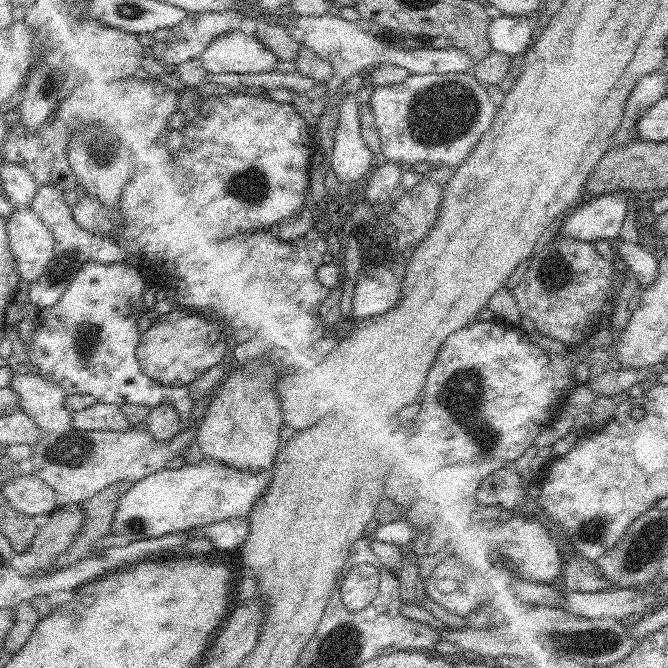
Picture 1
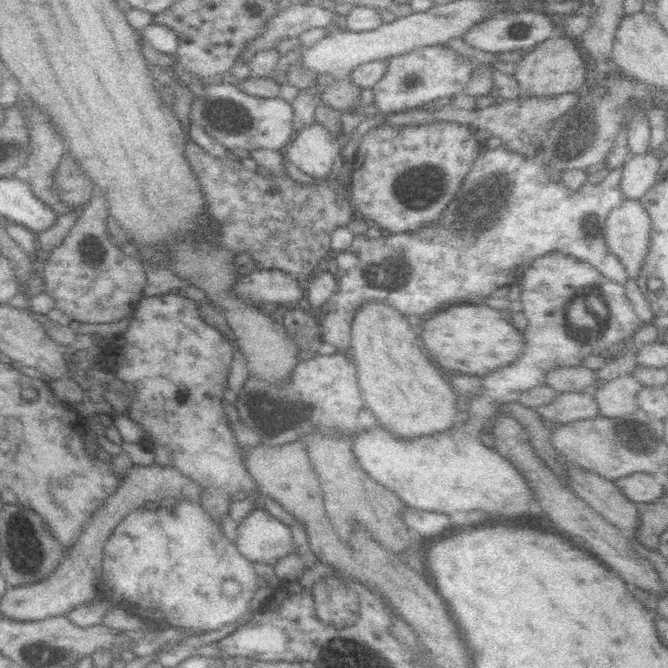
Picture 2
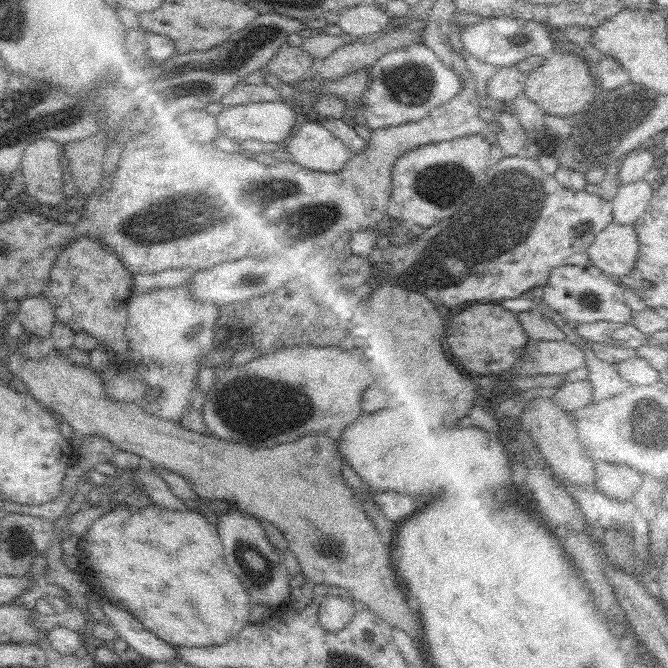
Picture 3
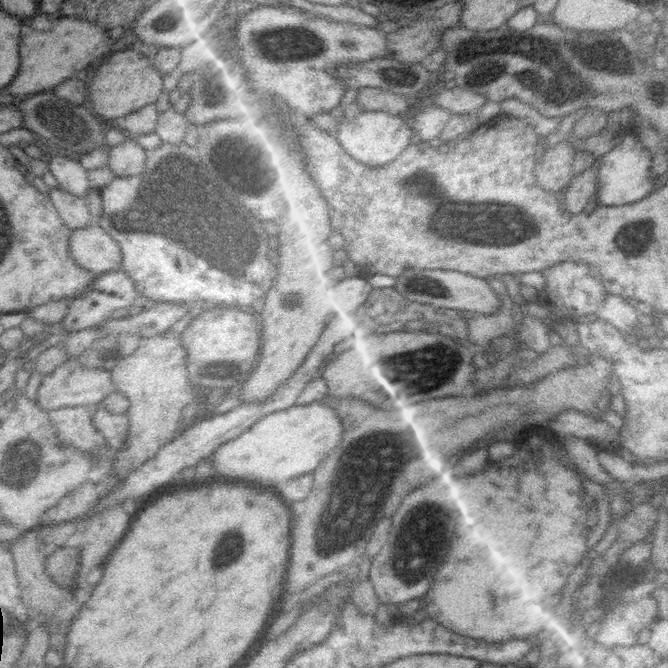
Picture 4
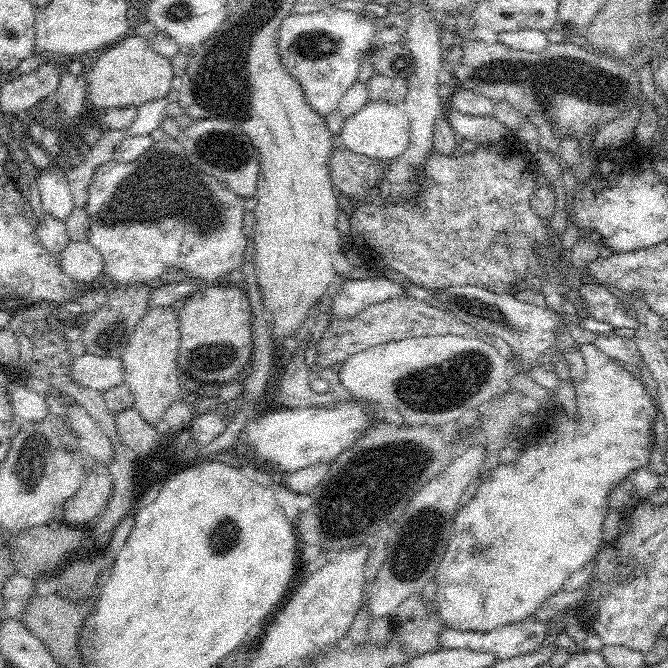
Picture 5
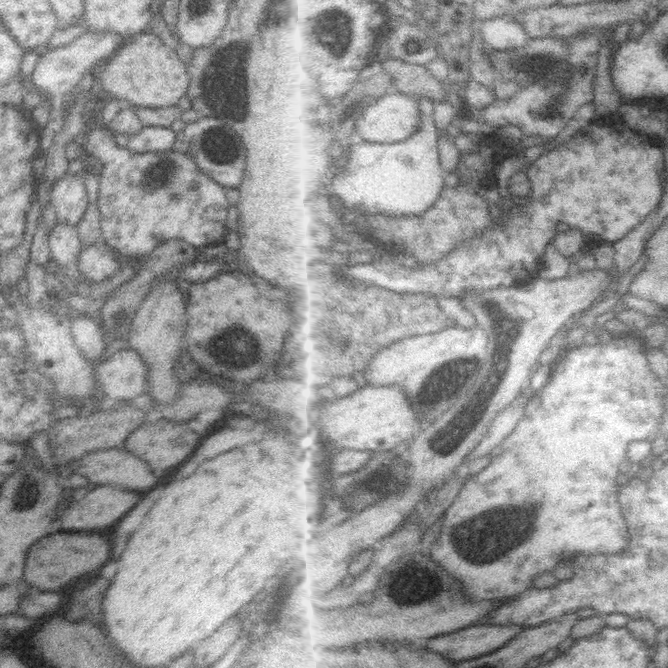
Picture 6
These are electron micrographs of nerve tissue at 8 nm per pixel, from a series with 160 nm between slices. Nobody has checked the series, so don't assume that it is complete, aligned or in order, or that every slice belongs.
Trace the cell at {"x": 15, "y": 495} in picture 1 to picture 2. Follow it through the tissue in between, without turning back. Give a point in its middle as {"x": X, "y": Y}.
{"x": 638, "y": 487}

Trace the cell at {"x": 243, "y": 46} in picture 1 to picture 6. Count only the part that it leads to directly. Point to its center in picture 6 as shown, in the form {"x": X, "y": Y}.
{"x": 340, "y": 32}

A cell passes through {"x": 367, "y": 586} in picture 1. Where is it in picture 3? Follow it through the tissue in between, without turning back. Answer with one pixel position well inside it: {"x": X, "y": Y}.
{"x": 334, "y": 613}

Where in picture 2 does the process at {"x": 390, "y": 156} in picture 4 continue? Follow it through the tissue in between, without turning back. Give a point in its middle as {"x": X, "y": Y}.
{"x": 313, "y": 151}

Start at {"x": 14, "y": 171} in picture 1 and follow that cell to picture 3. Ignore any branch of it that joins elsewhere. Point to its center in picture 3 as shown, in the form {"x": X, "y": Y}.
{"x": 631, "y": 200}

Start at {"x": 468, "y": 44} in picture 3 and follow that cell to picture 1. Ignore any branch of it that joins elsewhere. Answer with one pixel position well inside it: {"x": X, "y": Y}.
{"x": 134, "y": 14}

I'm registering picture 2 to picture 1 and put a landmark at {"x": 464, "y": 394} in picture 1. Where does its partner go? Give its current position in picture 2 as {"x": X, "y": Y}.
{"x": 199, "y": 386}

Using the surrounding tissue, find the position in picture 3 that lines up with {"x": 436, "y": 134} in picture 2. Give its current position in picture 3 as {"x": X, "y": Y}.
{"x": 453, "y": 144}

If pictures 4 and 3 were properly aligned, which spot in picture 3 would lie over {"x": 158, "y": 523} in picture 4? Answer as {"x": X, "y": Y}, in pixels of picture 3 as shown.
{"x": 519, "y": 518}

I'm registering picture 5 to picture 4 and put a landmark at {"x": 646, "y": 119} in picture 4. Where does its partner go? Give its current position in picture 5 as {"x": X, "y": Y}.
{"x": 656, "y": 168}

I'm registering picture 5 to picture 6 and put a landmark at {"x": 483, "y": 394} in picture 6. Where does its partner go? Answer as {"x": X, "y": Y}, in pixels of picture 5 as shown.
{"x": 502, "y": 388}

